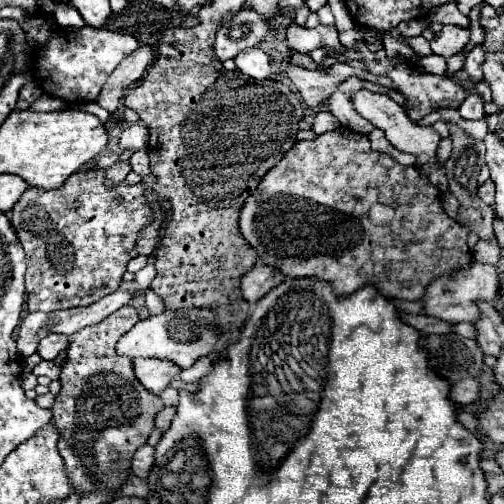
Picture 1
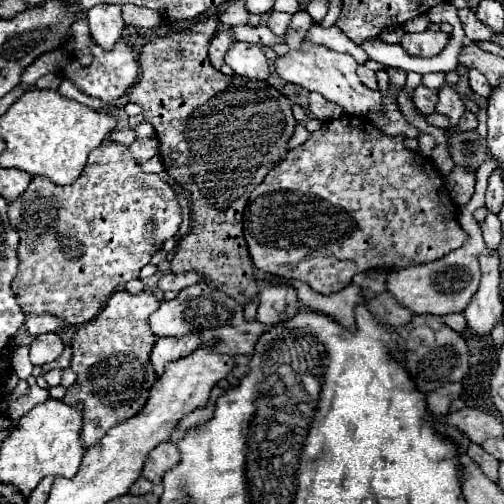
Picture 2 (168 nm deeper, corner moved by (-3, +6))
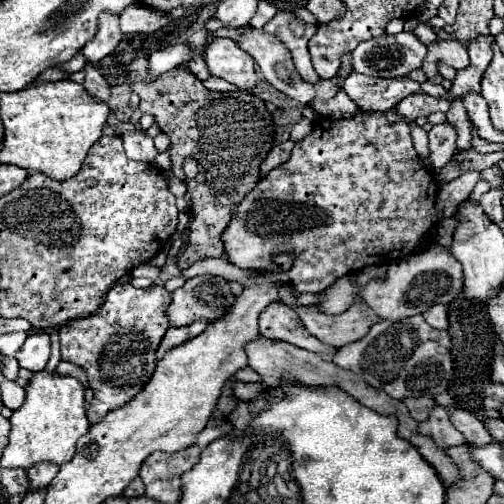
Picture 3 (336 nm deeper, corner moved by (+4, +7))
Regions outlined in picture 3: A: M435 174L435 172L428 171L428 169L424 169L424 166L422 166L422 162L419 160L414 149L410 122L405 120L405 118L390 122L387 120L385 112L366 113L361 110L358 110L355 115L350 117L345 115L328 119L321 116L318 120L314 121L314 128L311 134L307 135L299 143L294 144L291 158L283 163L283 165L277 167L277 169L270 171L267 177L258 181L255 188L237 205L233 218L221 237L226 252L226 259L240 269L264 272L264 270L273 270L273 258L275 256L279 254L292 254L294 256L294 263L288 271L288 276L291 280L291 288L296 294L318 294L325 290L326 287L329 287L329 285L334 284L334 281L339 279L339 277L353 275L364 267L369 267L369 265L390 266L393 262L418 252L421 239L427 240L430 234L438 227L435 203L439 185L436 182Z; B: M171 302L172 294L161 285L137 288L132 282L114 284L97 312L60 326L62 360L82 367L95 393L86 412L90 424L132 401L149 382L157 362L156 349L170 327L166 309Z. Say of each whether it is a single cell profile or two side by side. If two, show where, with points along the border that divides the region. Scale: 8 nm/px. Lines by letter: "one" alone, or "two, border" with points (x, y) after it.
A: one
B: one

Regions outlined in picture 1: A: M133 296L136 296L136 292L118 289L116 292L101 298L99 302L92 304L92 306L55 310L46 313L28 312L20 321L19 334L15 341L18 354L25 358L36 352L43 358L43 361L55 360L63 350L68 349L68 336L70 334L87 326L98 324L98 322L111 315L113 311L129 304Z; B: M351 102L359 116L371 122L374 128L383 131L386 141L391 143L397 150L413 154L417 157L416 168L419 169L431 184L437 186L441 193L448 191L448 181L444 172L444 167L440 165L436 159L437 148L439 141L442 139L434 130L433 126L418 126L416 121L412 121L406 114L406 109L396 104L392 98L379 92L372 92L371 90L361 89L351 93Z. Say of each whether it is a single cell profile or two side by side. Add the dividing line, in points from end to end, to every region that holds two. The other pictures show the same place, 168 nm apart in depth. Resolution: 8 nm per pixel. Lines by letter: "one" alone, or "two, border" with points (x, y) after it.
A: two, border (67, 337), (63, 333), (49, 333), (38, 343), (36, 351)
B: one

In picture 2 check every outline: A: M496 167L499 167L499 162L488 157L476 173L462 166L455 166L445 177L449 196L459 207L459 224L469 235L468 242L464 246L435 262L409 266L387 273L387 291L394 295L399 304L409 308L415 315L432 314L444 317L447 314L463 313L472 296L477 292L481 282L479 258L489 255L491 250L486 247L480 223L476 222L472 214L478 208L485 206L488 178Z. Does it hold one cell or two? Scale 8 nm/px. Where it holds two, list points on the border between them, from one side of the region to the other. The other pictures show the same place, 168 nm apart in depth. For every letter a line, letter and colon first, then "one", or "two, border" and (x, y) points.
A: two, border (475, 173), (473, 193), (459, 209)

